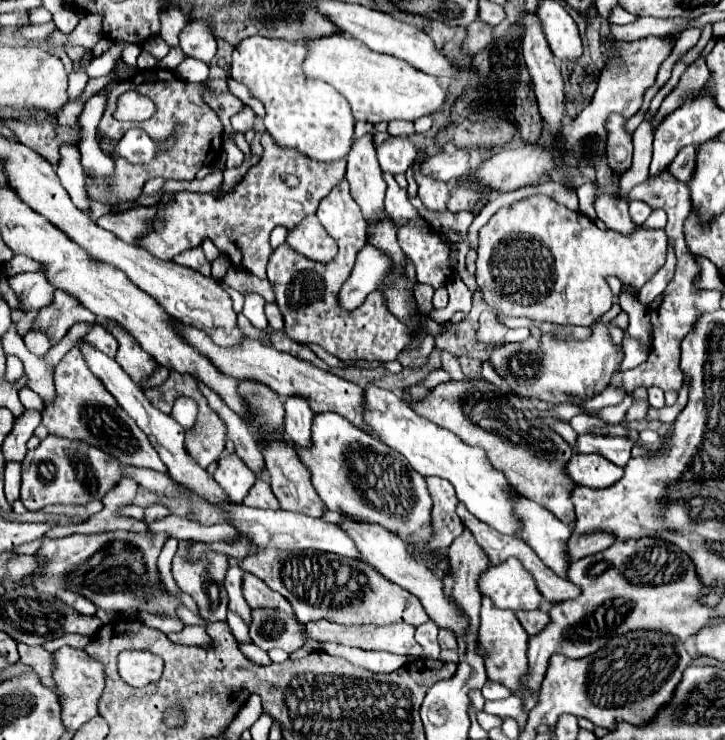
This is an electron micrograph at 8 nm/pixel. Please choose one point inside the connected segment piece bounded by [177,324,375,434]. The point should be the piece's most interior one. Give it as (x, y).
(287, 376)

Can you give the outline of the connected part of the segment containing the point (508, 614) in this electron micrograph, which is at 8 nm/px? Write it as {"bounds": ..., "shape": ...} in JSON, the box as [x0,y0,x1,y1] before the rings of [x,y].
{"bounds":[479,596,537,706],"shape":[[[483,596],[483,604],[481,604],[481,626],[479,626],[479,640],[483,644],[483,648],[487,648],[487,660],[485,660],[485,668],[487,668],[487,676],[493,682],[501,682],[507,688],[511,688],[513,694],[521,696],[525,700],[525,706],[535,706],[537,696],[531,696],[527,690],[521,692],[521,676],[527,672],[527,644],[529,644],[529,636],[523,630],[521,622],[517,620],[513,610],[499,610],[495,608],[495,604],[491,604],[491,598]]]}

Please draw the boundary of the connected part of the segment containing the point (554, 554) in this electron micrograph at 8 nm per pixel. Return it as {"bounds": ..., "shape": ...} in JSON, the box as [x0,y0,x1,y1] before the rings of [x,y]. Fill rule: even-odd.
{"bounds":[515,498,571,578],"shape":[[[527,498],[515,500],[515,512],[519,512],[523,520],[521,538],[535,550],[549,570],[567,578],[567,564],[571,562],[567,540],[571,538],[571,526],[563,524],[549,510]]]}

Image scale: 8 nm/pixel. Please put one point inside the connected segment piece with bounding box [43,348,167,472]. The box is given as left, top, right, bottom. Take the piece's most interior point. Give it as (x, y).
(83, 410)

